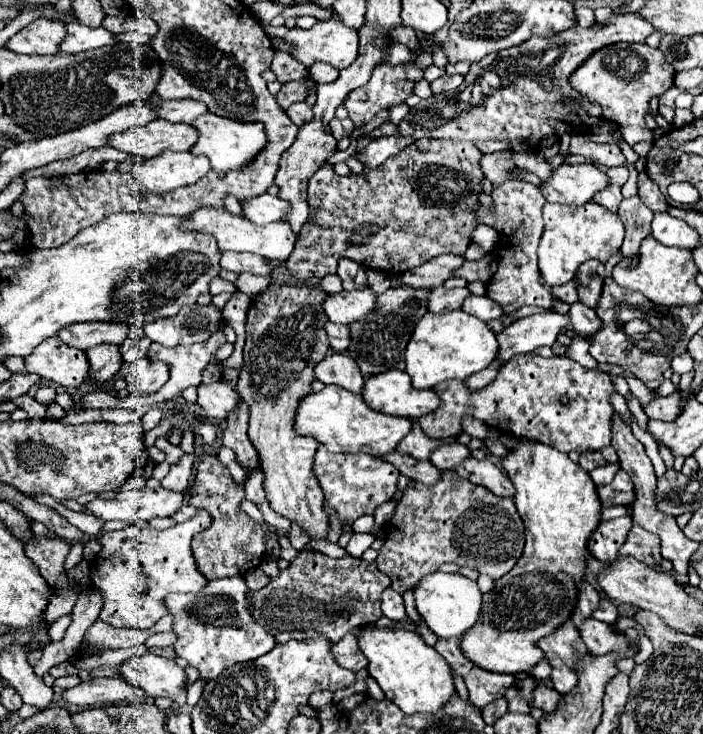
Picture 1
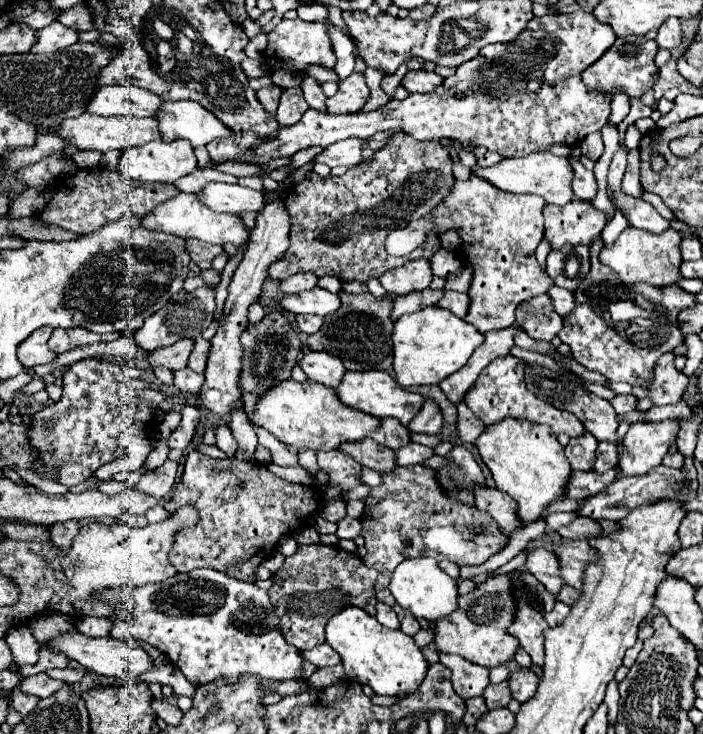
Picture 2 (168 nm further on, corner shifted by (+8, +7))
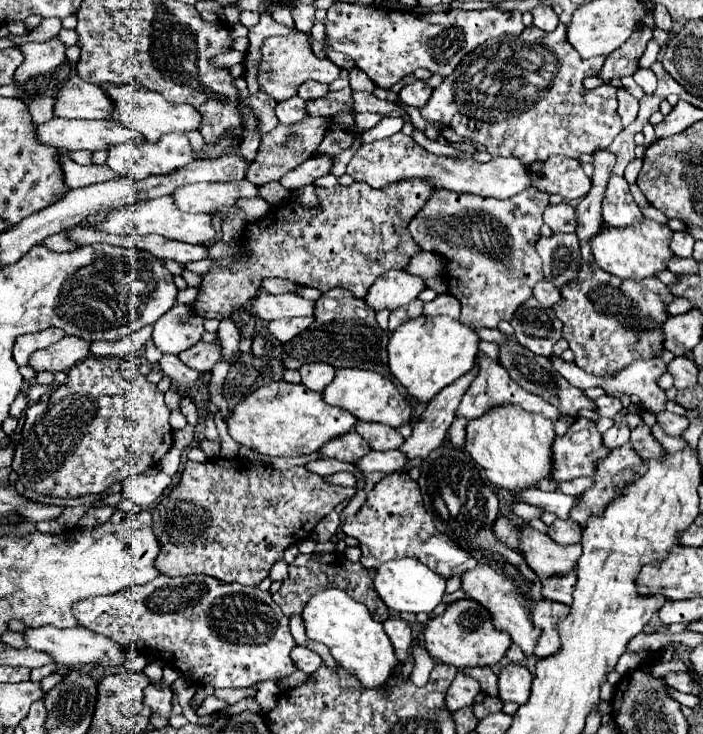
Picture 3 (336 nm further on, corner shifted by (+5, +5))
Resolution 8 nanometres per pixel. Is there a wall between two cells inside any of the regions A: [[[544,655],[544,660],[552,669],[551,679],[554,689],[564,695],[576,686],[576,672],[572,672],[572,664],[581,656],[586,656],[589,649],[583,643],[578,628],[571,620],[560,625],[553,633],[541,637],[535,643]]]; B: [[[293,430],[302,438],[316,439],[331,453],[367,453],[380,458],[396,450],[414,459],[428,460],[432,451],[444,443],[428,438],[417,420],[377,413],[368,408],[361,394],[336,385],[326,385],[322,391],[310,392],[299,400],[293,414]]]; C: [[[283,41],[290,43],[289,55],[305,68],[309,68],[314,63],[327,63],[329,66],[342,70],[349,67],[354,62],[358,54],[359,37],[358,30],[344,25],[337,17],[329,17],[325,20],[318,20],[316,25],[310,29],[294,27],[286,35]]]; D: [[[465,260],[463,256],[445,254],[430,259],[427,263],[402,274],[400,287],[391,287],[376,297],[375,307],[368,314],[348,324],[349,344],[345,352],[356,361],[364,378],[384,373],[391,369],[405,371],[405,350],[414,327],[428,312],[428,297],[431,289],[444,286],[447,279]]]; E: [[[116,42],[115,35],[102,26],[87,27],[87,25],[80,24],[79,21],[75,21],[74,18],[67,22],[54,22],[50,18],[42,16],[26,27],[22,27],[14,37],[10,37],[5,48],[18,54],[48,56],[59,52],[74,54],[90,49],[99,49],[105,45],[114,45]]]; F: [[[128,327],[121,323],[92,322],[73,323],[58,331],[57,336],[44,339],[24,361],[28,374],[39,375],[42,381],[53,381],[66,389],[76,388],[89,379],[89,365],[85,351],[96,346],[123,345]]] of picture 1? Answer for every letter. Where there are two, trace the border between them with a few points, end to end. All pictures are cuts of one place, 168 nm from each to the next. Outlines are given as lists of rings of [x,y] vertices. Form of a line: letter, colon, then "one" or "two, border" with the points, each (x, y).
A: one
B: two, border (411, 420), (411, 427), (397, 443), (395, 449)
C: one
D: two, border (402, 286), (416, 289), (430, 290)
E: two, border (65, 22), (64, 36), (58, 45), (59, 51)
F: two, border (57, 336), (66, 345), (84, 351)

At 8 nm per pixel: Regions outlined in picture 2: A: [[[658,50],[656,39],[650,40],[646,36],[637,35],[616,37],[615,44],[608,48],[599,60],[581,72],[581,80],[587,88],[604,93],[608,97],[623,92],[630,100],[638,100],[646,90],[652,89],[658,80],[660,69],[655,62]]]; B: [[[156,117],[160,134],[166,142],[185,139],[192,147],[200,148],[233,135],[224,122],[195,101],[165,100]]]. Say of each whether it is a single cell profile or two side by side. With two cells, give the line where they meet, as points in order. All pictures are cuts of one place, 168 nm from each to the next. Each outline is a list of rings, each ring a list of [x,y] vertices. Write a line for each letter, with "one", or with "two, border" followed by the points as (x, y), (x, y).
A: one
B: one

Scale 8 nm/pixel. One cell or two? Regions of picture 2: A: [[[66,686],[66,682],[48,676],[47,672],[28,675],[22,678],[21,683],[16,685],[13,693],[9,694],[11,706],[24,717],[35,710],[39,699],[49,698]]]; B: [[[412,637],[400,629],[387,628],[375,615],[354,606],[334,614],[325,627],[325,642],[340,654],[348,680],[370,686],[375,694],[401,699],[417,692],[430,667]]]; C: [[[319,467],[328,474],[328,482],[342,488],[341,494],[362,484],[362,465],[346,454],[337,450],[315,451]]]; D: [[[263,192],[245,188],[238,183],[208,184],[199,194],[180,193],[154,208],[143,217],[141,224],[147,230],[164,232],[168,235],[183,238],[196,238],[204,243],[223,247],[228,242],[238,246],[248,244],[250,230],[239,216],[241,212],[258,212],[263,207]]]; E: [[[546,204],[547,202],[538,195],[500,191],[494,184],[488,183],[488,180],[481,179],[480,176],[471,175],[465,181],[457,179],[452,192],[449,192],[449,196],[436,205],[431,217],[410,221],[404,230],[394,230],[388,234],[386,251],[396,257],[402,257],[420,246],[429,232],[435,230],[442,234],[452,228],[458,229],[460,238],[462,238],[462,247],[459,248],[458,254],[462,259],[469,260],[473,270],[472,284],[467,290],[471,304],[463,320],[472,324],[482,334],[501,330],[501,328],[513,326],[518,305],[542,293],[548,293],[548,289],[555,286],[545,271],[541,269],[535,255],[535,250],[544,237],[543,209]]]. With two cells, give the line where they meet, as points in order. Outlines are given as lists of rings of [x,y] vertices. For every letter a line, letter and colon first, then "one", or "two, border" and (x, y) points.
A: two, border (21, 683), (20, 688), (25, 693), (36, 695), (39, 698)
B: one
C: one
D: two, border (197, 195), (202, 202), (215, 211), (238, 214)
E: one

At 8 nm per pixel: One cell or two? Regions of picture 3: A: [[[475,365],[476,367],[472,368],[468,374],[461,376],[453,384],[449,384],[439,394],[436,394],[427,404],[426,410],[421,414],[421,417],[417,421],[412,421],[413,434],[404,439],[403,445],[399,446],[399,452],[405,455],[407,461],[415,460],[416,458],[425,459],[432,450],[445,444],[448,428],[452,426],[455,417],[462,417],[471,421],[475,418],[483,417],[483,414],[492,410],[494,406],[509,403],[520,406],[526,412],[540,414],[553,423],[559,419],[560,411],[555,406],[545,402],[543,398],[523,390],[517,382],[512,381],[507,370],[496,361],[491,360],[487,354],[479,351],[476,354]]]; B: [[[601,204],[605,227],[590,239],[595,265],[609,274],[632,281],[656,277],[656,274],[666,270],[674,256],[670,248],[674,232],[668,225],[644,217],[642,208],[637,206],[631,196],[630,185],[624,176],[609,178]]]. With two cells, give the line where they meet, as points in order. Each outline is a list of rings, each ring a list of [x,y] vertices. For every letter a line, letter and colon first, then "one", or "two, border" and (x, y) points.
A: two, border (476, 366), (476, 373), (462, 394), (455, 410), (454, 414), (456, 416)
B: two, border (643, 216), (631, 225), (605, 226)

